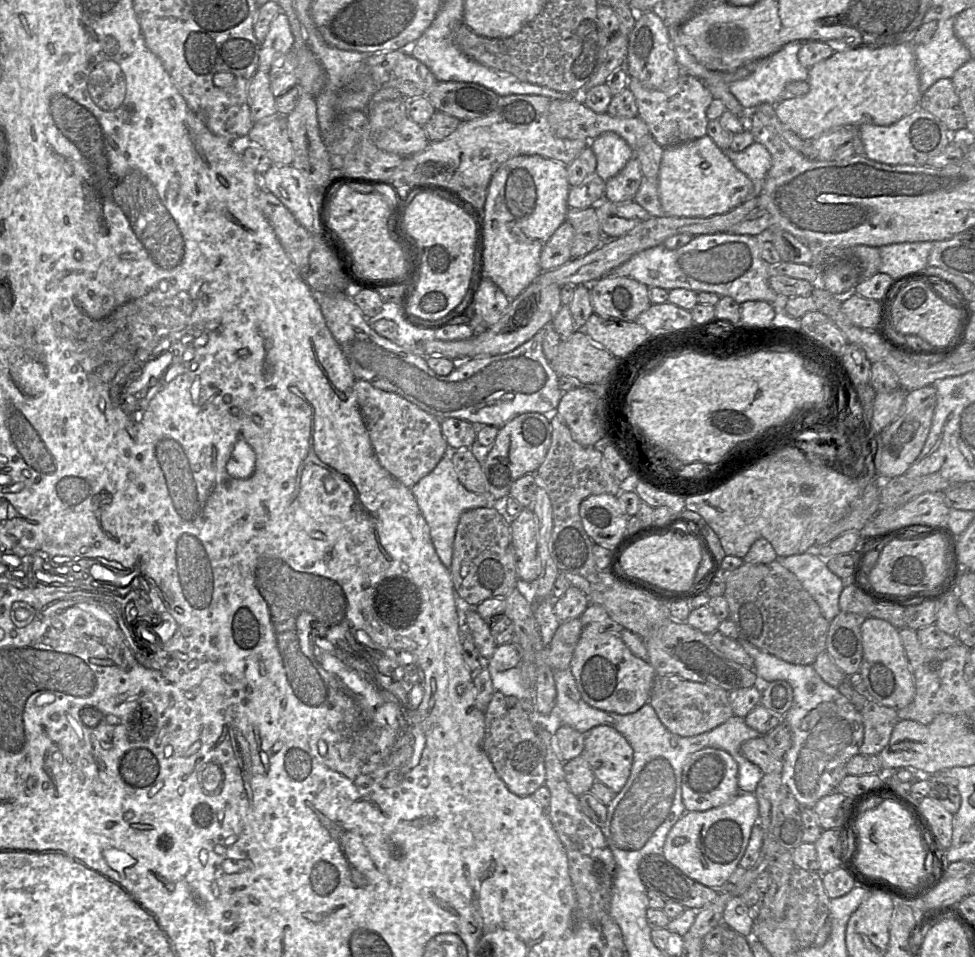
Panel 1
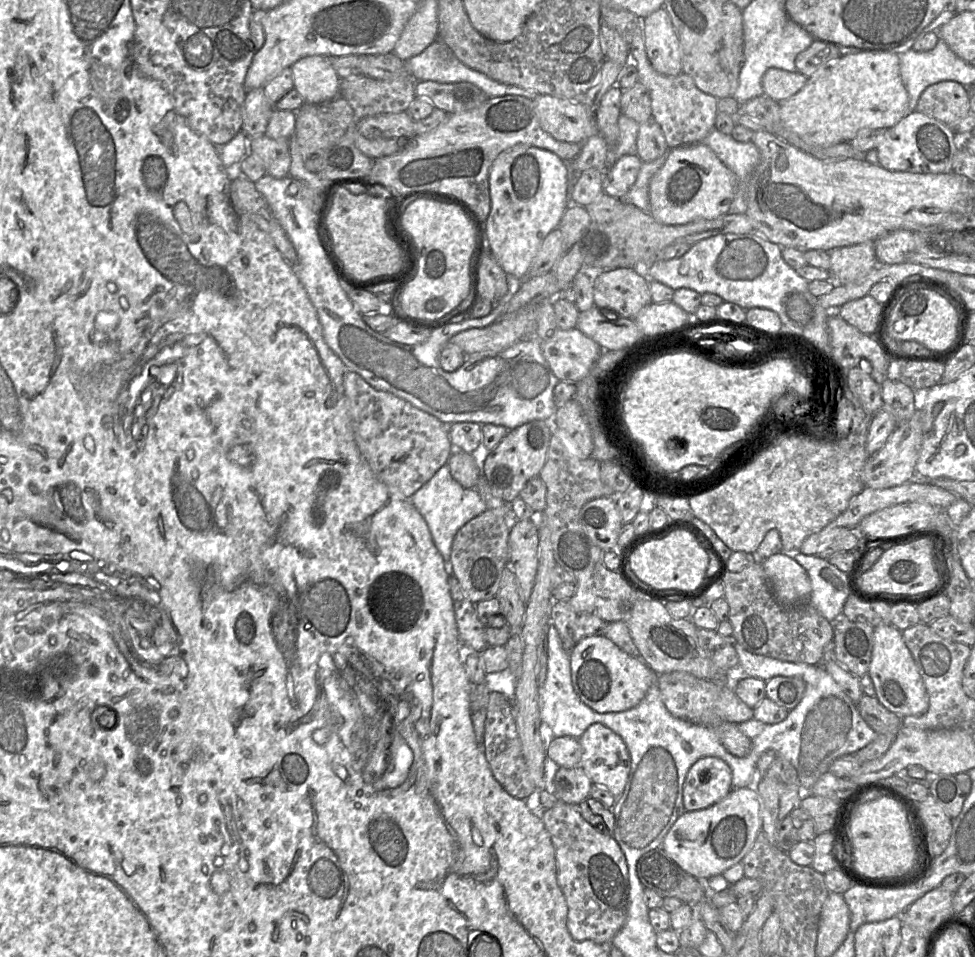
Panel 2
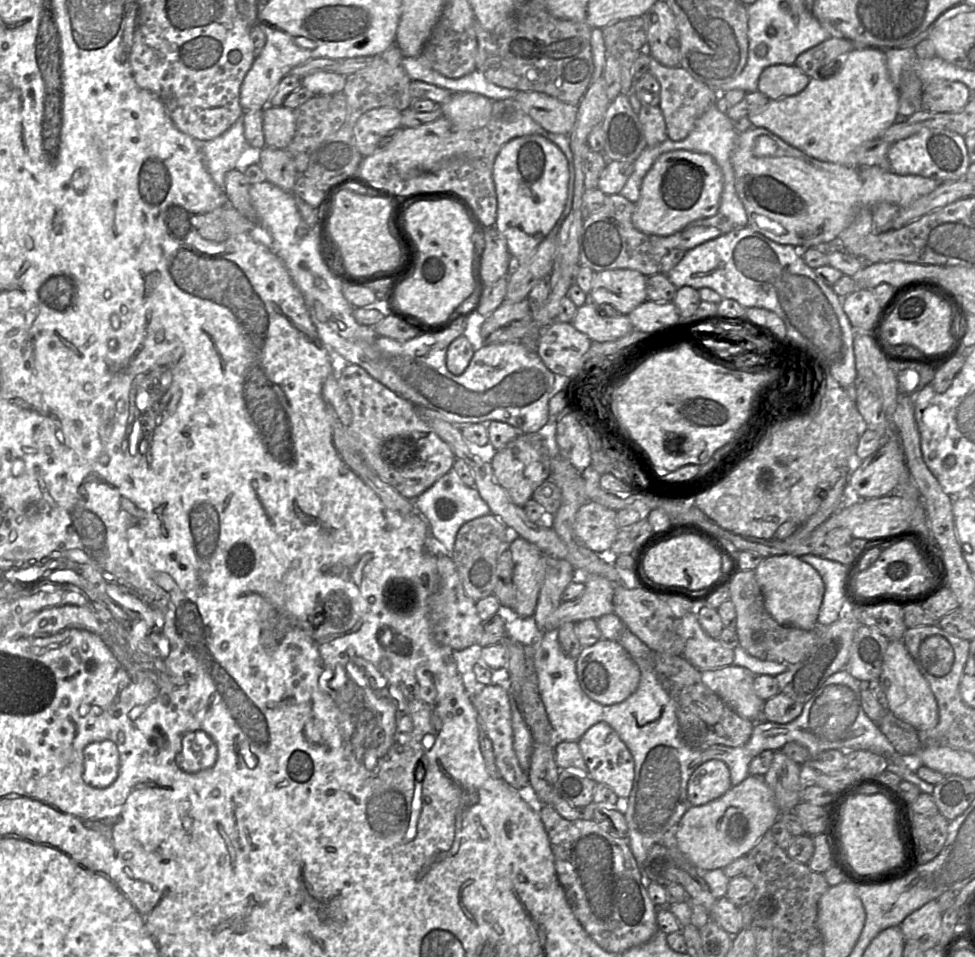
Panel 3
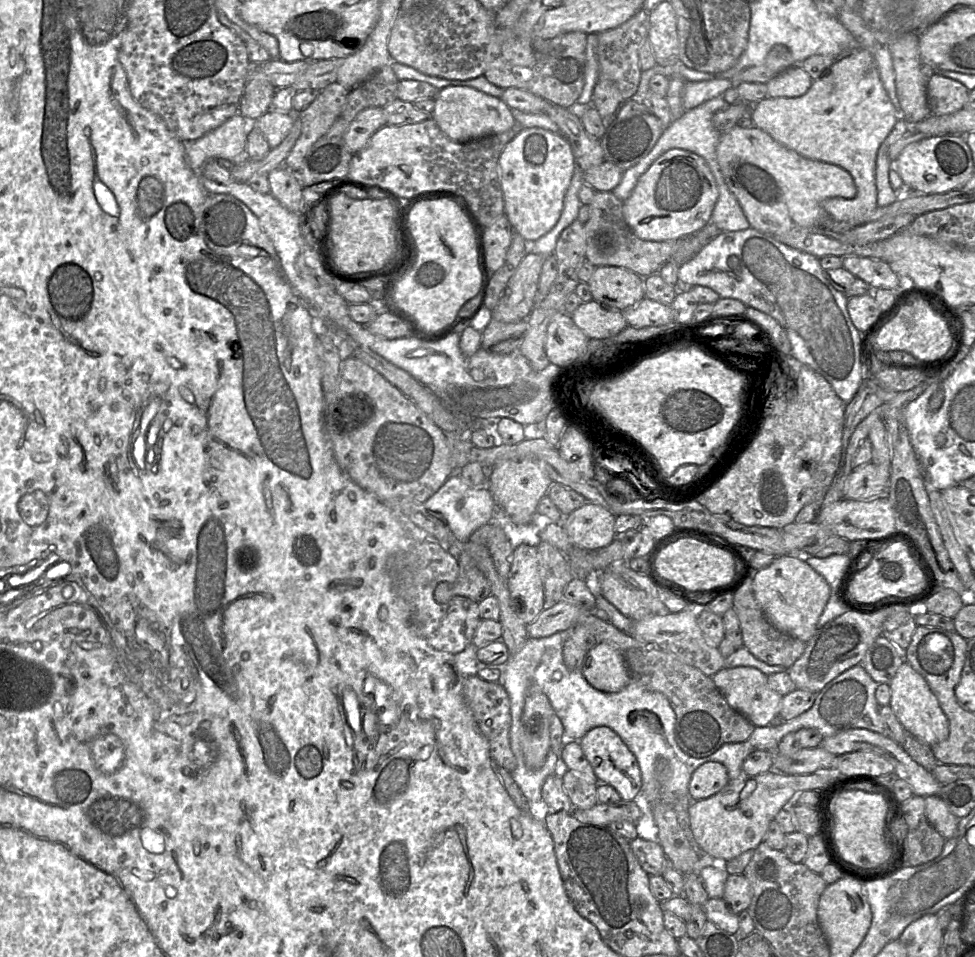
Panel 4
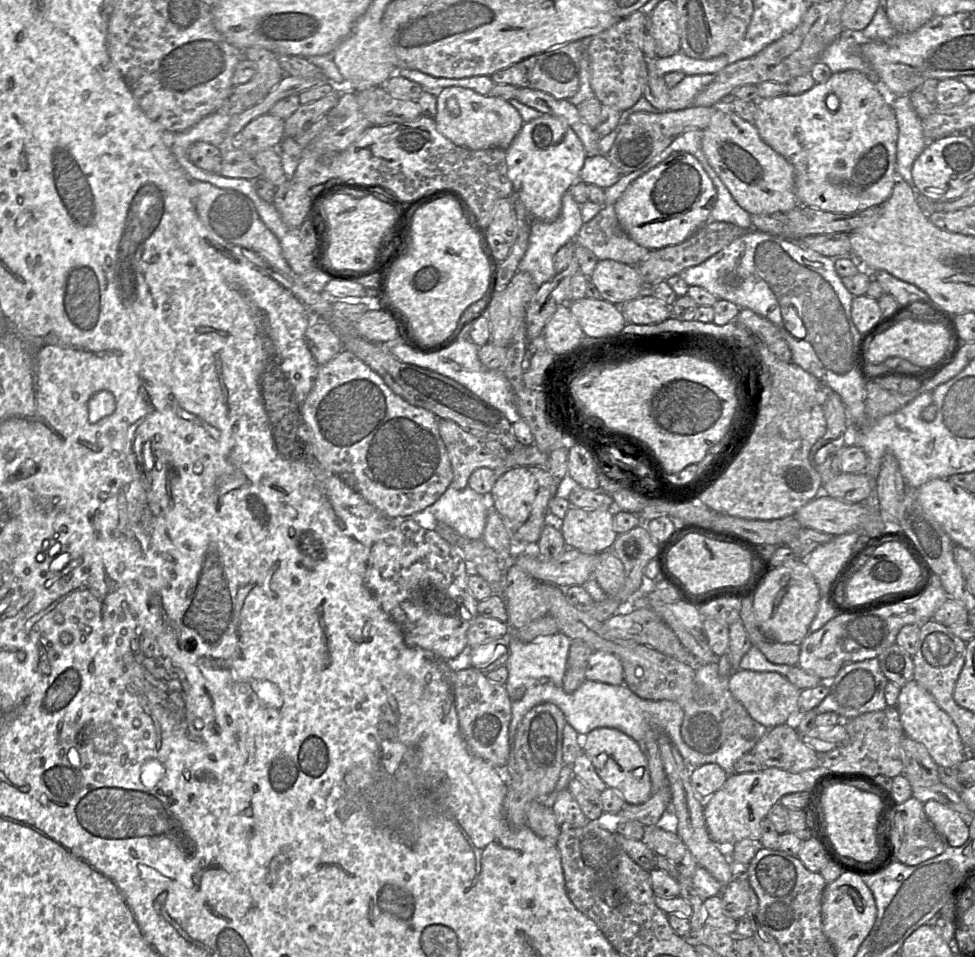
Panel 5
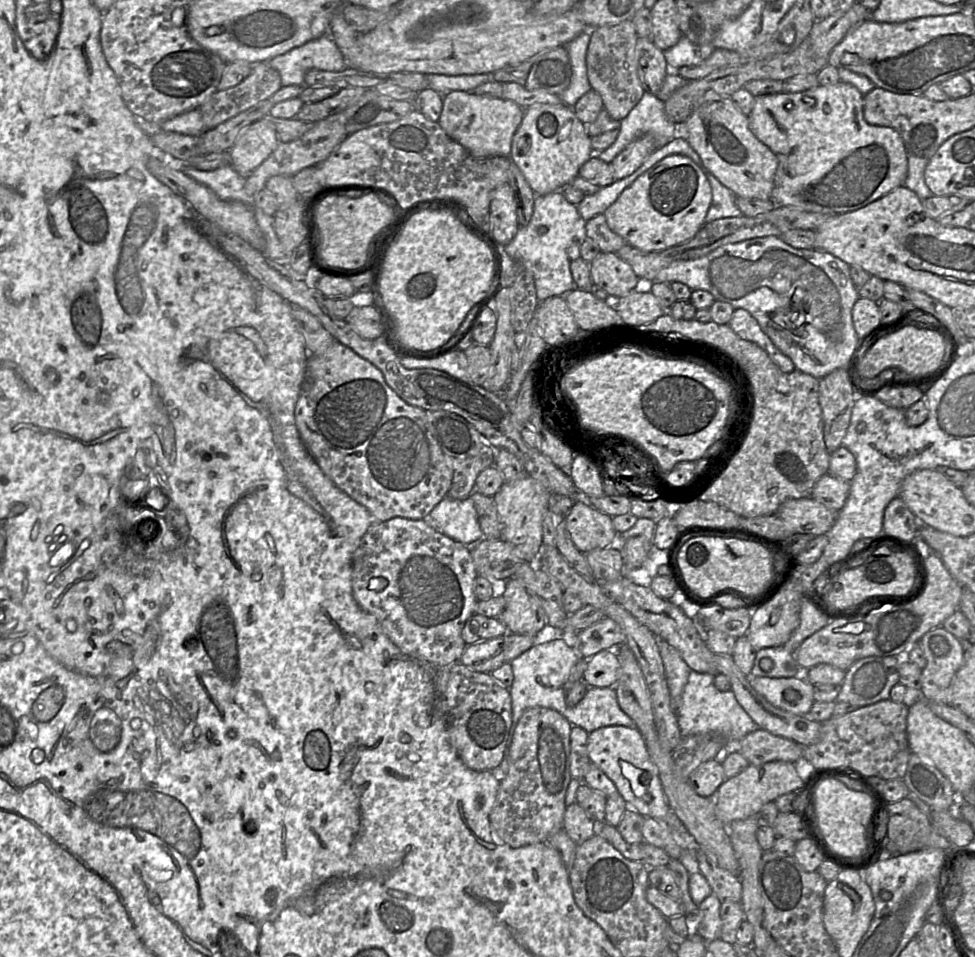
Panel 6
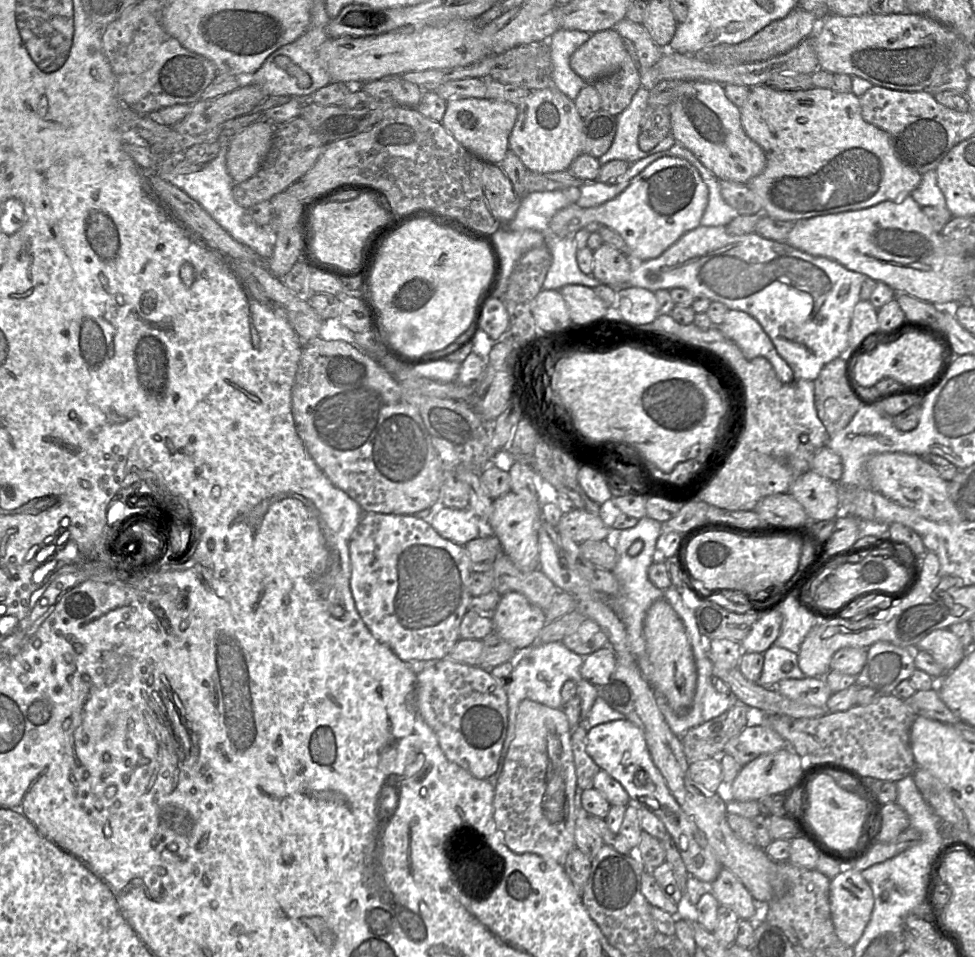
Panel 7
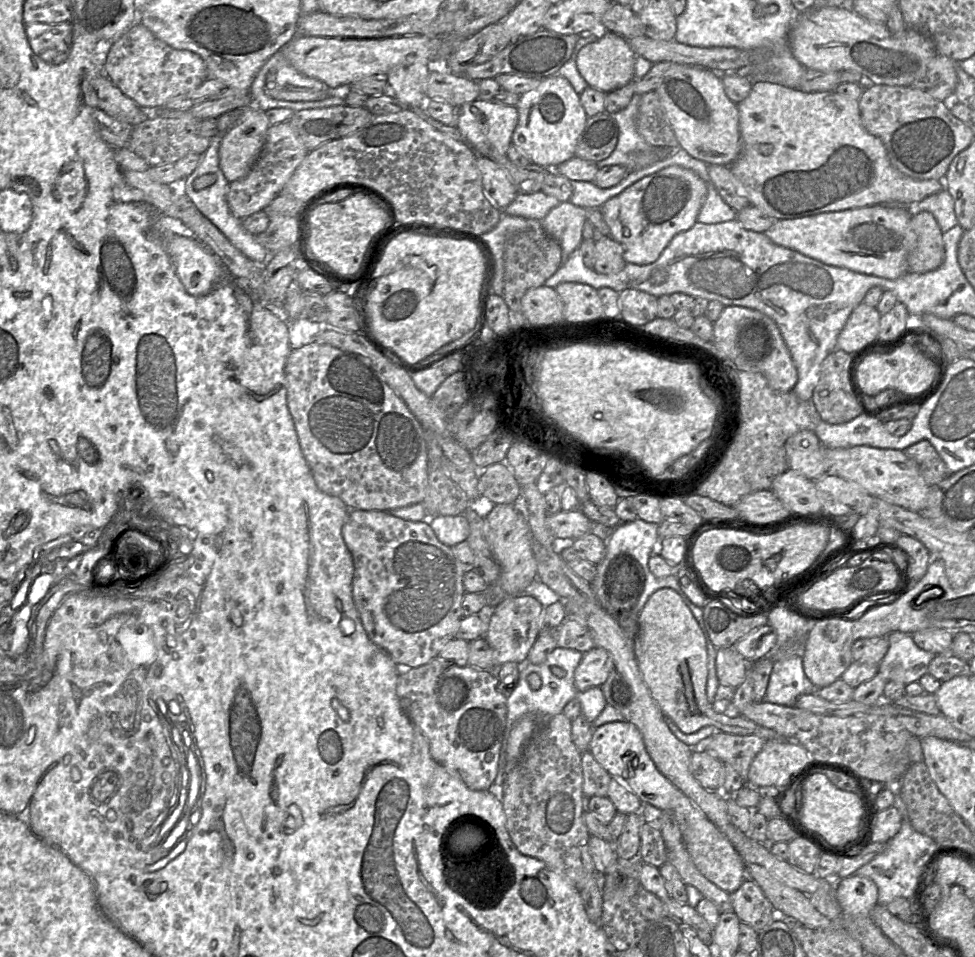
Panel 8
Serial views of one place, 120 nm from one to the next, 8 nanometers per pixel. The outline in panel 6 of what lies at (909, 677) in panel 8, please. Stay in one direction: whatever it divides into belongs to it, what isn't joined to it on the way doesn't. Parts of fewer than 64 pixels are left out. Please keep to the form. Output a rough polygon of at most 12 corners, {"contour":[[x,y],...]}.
{"contour":[[869,656],[845,673],[835,702],[890,698],[901,656]]}

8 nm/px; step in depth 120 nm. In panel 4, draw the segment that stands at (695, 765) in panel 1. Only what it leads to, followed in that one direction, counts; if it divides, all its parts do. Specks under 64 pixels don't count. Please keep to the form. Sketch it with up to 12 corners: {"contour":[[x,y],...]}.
{"contour":[[706,762],[692,774],[692,801],[721,791],[730,778],[720,762]]}

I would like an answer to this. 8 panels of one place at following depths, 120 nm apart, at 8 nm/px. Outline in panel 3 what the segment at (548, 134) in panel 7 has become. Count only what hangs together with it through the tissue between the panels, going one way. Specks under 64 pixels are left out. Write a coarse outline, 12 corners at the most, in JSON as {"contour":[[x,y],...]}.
{"contour":[[549,139],[502,146],[494,227],[526,260],[565,208],[567,159]]}

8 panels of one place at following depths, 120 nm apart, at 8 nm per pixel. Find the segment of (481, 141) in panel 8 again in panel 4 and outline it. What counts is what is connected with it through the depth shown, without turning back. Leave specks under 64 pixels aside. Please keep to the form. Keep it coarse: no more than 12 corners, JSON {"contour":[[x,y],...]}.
{"contour":[[464,86],[435,96],[432,119],[452,141],[516,123],[500,98]]}

